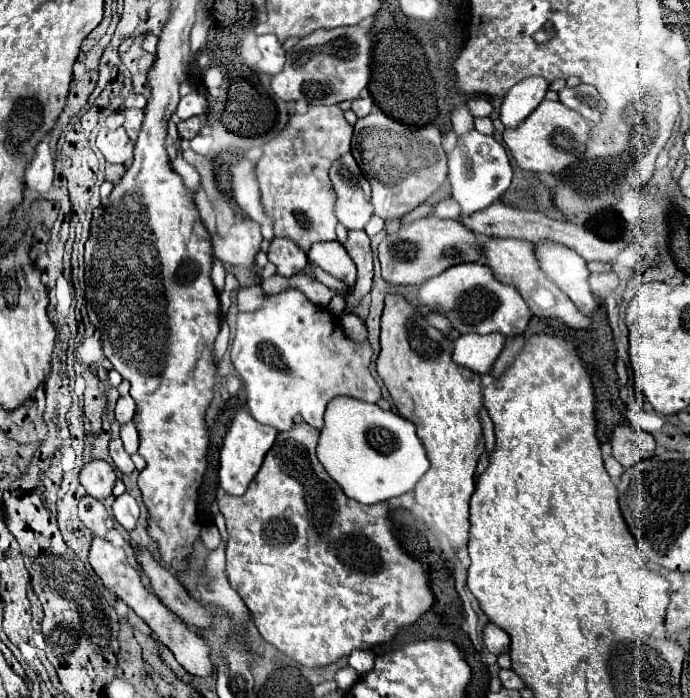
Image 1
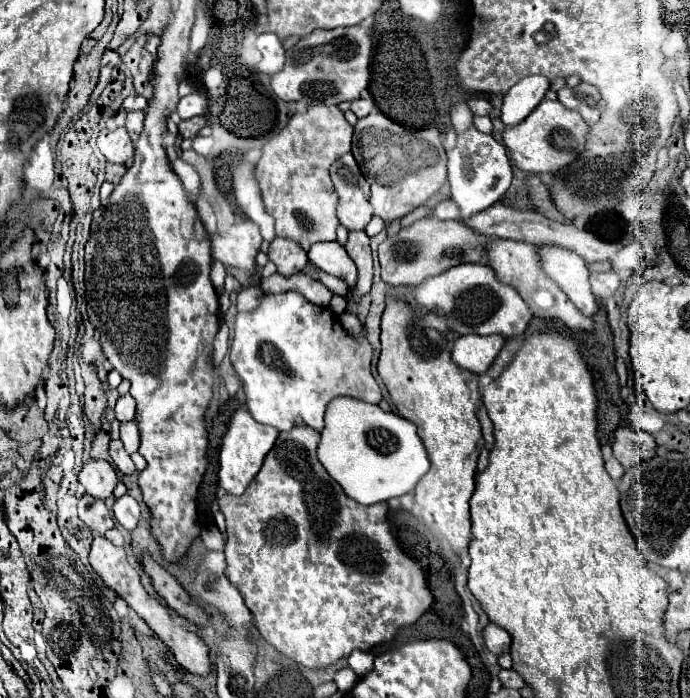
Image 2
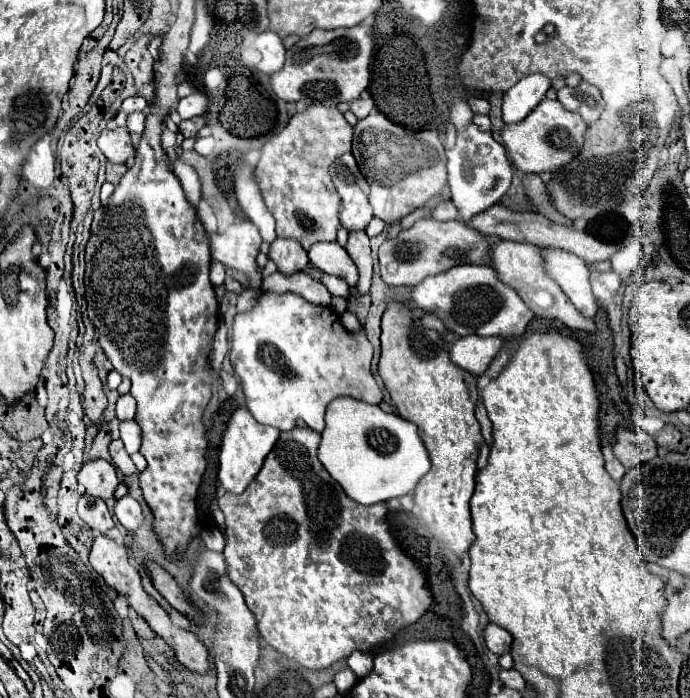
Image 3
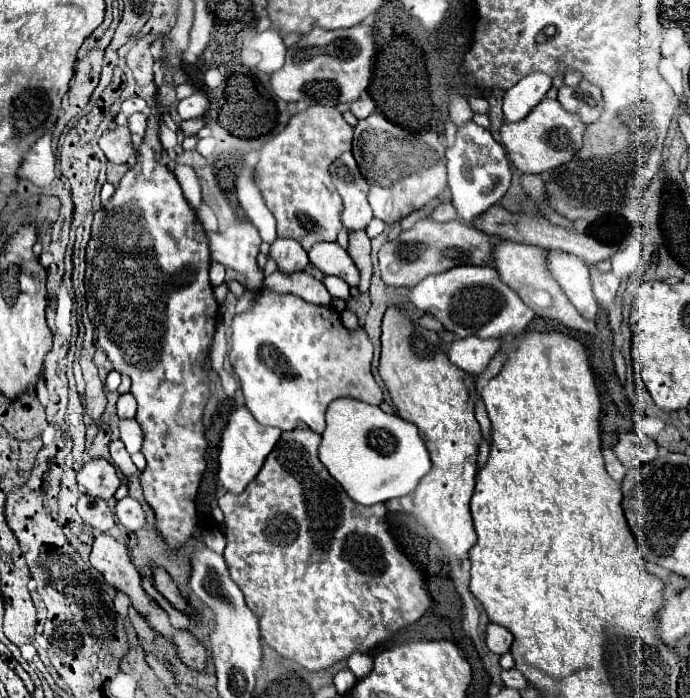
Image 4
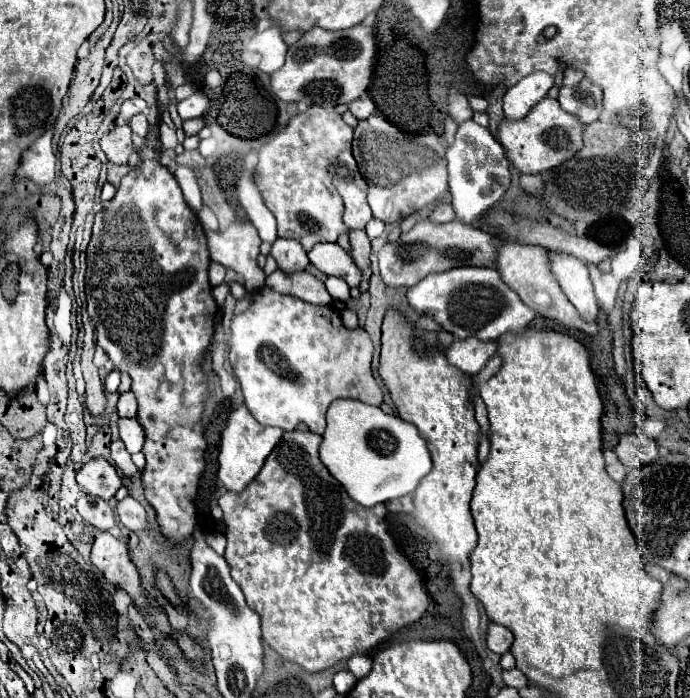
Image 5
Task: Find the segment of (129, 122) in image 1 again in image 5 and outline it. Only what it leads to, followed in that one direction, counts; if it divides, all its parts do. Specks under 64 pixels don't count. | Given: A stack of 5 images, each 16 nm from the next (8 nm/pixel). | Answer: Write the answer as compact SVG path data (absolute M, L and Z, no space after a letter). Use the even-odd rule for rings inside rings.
M136 114L132 120L130 120L130 128L132 128L132 140L134 140L134 148L138 154L142 154L142 146L144 146L144 140L148 138L148 120L144 114Z

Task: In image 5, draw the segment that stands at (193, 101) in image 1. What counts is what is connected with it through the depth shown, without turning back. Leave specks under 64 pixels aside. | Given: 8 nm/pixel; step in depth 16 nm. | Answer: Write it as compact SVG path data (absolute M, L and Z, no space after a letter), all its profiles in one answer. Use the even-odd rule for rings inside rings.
M198 90L190 98L178 102L178 114L180 114L182 120L200 118L200 116L204 116L208 112L208 108L210 108L210 100L202 90Z

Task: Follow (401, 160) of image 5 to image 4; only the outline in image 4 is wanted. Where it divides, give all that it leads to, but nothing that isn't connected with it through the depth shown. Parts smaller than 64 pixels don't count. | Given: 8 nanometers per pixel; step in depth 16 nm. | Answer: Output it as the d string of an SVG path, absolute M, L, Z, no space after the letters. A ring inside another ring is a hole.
M374 112L374 116L358 122L354 128L352 154L370 186L368 202L378 220L386 224L398 222L444 194L448 186L446 162L438 160L438 150L444 150L444 146L440 144L436 132L410 134L398 126L392 126L392 122L380 112Z

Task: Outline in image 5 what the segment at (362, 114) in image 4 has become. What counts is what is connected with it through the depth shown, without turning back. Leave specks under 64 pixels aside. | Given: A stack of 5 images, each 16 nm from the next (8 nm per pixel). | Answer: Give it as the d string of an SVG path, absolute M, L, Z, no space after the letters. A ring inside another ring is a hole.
M362 96L362 98L354 100L352 104L348 104L348 110L350 110L358 120L364 120L364 118L370 118L370 116L374 114L376 106L374 106L374 102L372 102L370 96Z

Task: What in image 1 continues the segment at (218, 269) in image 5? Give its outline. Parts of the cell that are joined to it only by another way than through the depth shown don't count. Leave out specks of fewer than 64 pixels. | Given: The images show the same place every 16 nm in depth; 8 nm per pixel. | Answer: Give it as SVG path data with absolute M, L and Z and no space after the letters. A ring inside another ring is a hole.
M214 260L214 264L212 264L212 282L214 282L214 286L216 286L218 290L224 288L224 276L226 276L224 264L218 262L218 260Z

